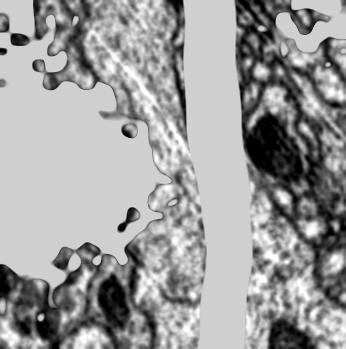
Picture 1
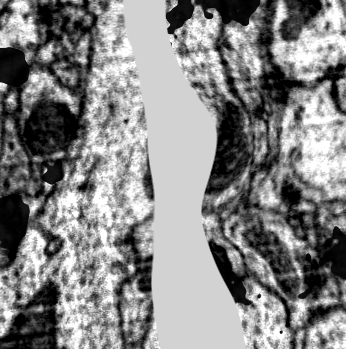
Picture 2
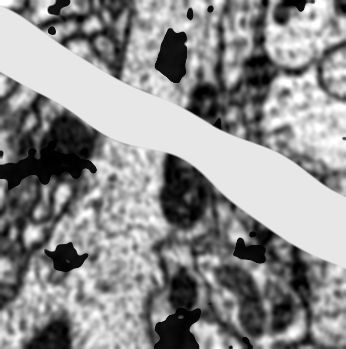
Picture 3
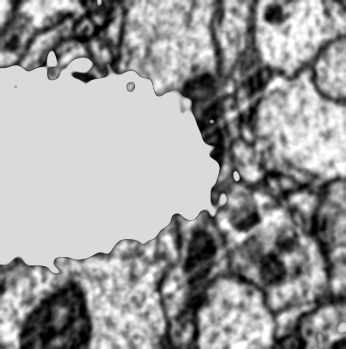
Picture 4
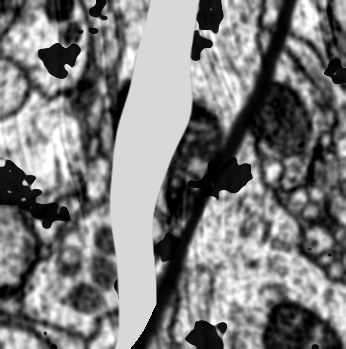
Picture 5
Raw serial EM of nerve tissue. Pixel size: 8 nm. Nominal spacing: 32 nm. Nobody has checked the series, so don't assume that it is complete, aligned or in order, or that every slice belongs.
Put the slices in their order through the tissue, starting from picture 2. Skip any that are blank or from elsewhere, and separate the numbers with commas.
2, 3, 1, 4, 5

